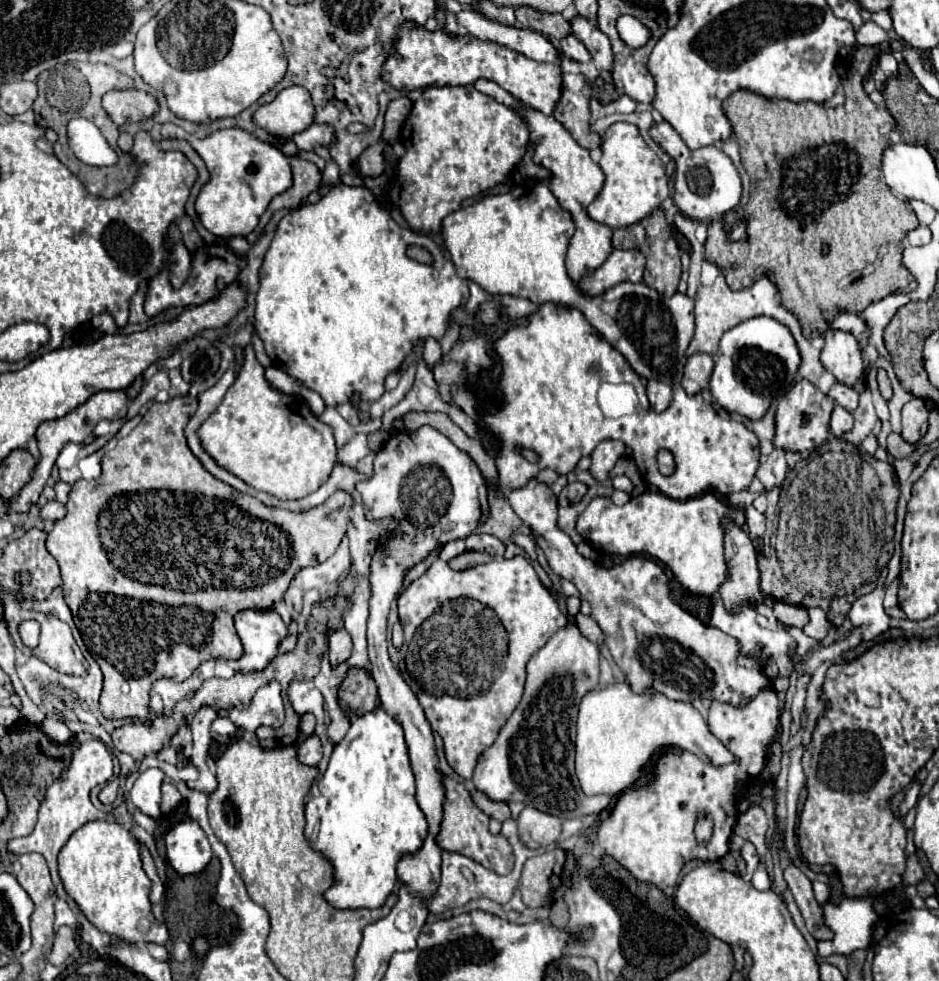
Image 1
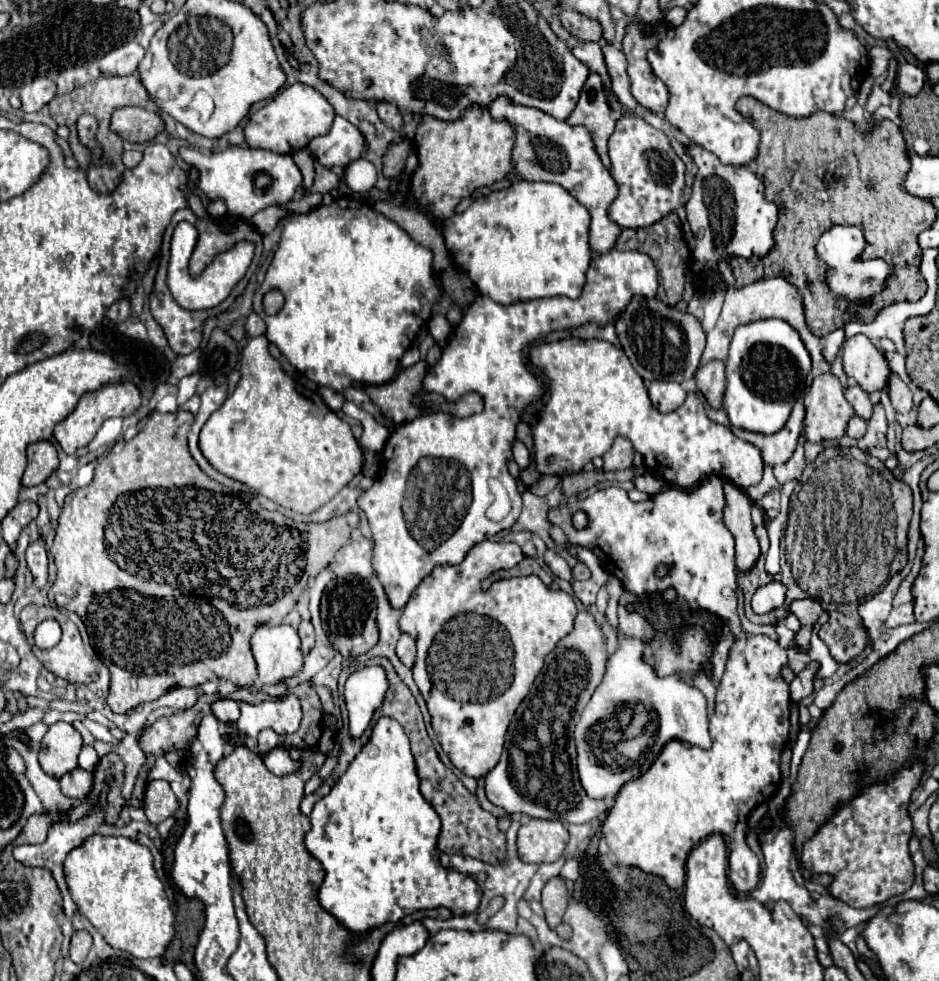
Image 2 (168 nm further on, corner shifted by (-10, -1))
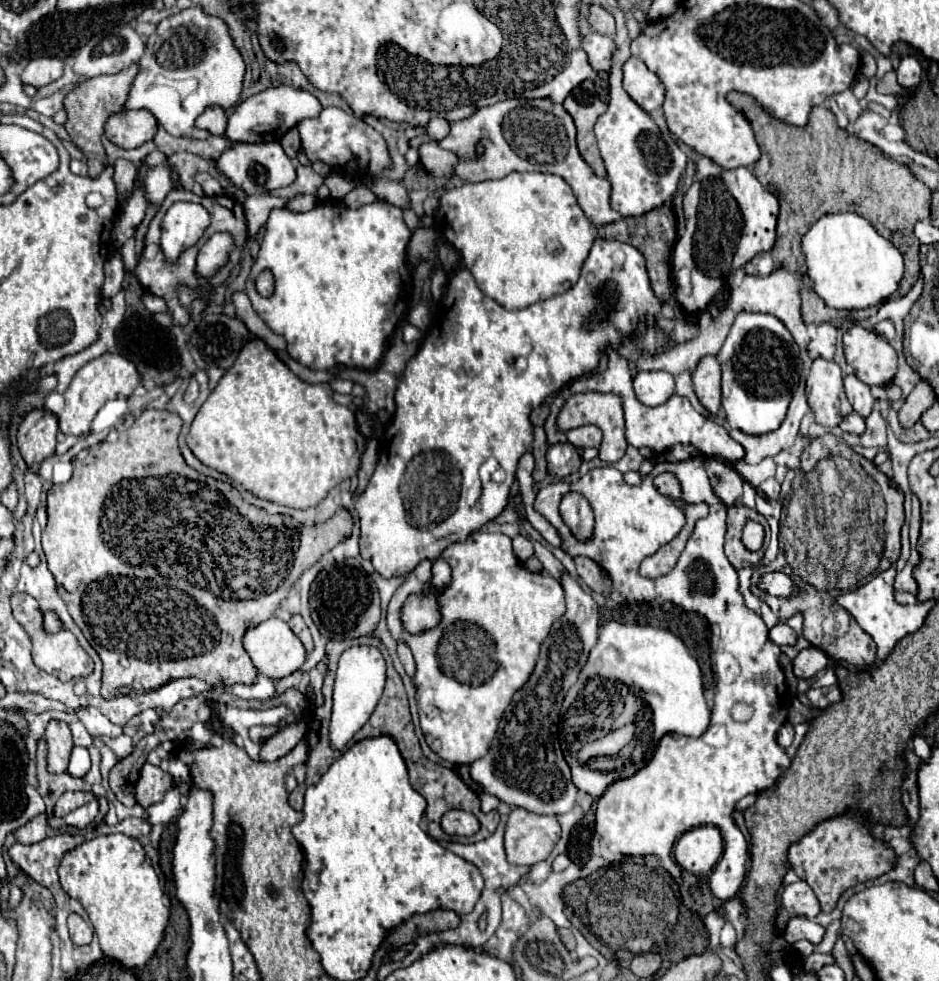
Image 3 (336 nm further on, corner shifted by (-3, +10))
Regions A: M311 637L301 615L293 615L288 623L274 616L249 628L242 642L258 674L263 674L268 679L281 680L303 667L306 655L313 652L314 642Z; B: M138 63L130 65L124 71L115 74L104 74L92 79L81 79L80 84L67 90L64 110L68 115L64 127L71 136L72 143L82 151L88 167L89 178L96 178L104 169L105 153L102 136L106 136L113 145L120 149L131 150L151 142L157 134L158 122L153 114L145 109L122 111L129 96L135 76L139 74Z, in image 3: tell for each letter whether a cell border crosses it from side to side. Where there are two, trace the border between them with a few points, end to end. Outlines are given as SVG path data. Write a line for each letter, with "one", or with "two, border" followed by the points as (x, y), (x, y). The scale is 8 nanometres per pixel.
A: two, border (288, 623), (290, 630), (298, 638), (307, 654)
B: two, border (121, 111), (115, 112), (104, 123), (104, 135)

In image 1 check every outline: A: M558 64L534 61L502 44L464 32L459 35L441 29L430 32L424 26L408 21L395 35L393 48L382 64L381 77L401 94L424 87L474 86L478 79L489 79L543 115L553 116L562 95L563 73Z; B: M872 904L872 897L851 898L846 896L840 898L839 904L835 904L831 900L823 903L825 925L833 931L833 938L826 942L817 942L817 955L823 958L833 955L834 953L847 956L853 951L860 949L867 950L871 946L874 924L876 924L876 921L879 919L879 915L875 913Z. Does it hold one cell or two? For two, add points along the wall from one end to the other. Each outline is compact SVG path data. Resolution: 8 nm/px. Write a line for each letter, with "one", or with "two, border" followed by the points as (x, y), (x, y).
A: one
B: one

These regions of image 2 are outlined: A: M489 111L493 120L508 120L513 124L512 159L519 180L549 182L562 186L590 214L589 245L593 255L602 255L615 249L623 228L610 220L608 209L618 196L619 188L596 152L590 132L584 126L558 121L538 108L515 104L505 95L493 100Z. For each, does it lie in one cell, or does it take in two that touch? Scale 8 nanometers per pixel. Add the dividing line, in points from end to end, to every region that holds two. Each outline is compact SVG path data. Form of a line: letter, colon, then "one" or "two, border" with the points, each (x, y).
A: one

